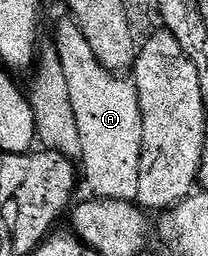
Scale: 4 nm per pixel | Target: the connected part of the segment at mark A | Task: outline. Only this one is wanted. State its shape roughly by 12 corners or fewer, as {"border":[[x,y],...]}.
{"border":[[76,21],[54,44],[97,198],[135,202],[135,84],[94,59]]}

